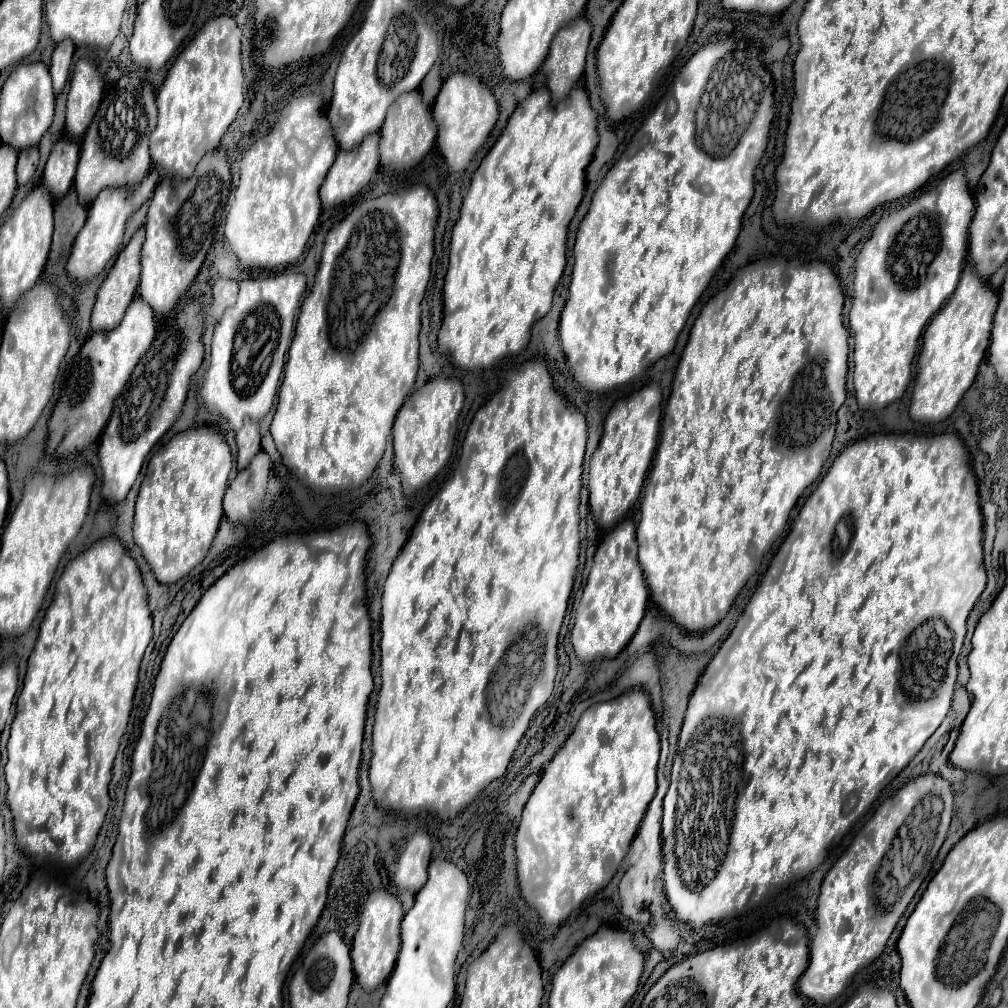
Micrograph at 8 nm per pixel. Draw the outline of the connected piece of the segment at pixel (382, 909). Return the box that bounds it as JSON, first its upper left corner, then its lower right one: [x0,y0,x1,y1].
[350,890,404,992]

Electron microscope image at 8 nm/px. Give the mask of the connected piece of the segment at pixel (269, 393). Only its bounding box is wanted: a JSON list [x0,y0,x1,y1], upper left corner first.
[200,272,306,430]

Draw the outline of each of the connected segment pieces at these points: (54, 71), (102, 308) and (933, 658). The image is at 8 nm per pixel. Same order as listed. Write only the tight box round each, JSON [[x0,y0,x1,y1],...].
[[50,40,74,94],[92,228,144,332],[682,432,986,926]]

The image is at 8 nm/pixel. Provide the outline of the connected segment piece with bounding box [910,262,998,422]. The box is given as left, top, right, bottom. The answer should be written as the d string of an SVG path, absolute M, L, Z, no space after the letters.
M972 262L962 270L960 282L948 304L932 318L922 338L918 374L912 390L910 418L916 422L940 422L948 418L964 392L972 386L984 352L990 344L992 318L998 308L998 294L984 284Z

